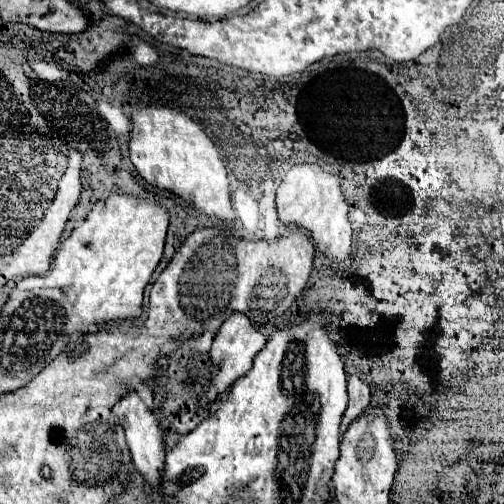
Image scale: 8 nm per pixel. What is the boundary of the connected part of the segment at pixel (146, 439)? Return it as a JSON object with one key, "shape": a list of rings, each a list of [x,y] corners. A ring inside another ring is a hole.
{"shape":[[[131,391],[129,395],[125,395],[113,407],[113,415],[119,417],[119,421],[121,421],[123,429],[125,429],[127,445],[131,449],[131,457],[133,457],[133,465],[135,465],[137,473],[145,479],[145,483],[149,483],[151,487],[157,487],[157,483],[161,481],[161,467],[165,467],[165,431],[161,429],[157,417],[139,399],[139,395],[135,391]]]}

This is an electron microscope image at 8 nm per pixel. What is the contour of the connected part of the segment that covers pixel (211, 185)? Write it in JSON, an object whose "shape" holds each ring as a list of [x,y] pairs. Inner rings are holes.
{"shape":[[[135,107],[129,157],[141,179],[149,185],[171,191],[203,215],[233,221],[235,211],[229,199],[227,171],[213,141],[199,123],[171,107]]]}

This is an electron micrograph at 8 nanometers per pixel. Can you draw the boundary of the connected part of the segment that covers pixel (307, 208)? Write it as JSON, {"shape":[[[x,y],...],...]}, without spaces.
{"shape":[[[299,163],[285,175],[277,189],[277,213],[279,221],[287,227],[305,229],[311,233],[315,247],[325,253],[333,263],[343,263],[351,255],[351,223],[347,219],[347,203],[343,199],[337,177],[325,173],[319,165]]]}

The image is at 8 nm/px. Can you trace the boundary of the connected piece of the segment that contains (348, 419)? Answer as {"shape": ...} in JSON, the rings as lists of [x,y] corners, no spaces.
{"shape":[[[357,375],[349,377],[347,385],[349,385],[349,405],[347,405],[347,411],[345,411],[343,421],[341,421],[341,433],[345,433],[347,427],[357,417],[361,417],[365,413],[365,409],[369,407],[369,401],[371,401],[369,385],[365,381],[361,381]]]}

